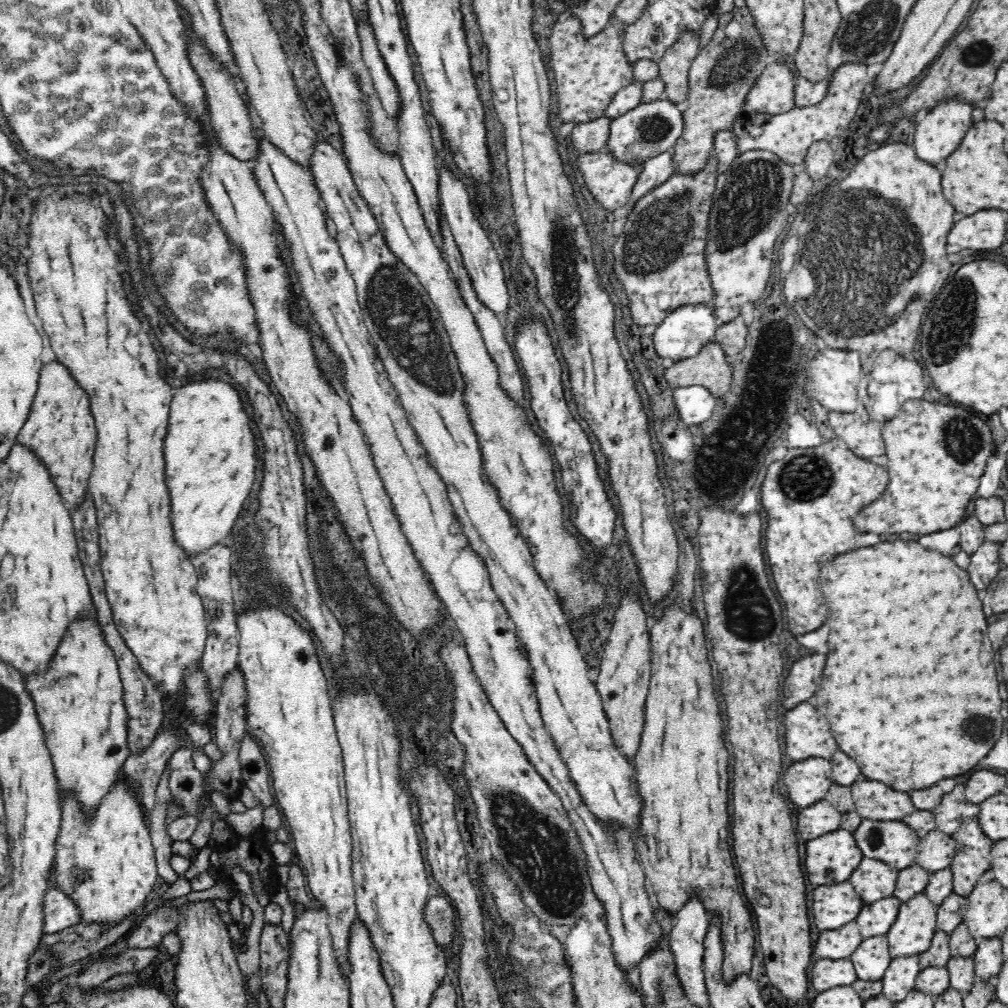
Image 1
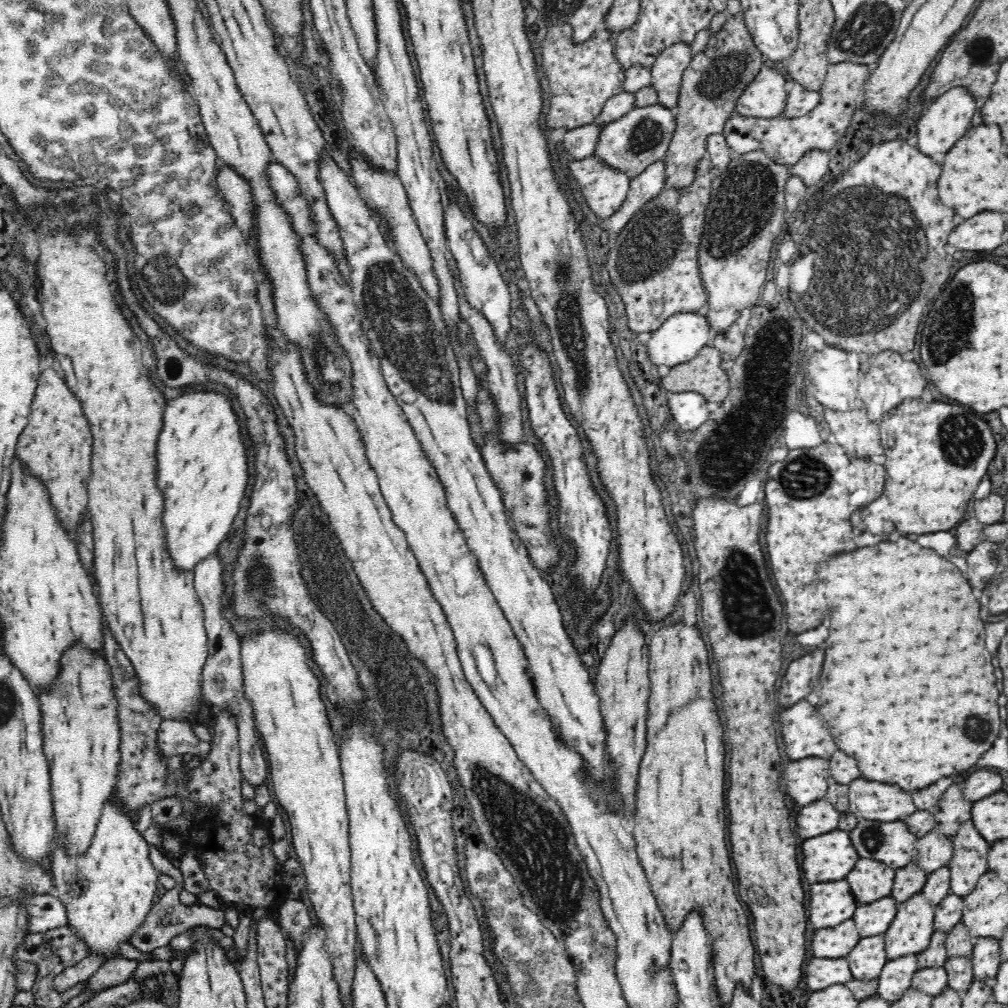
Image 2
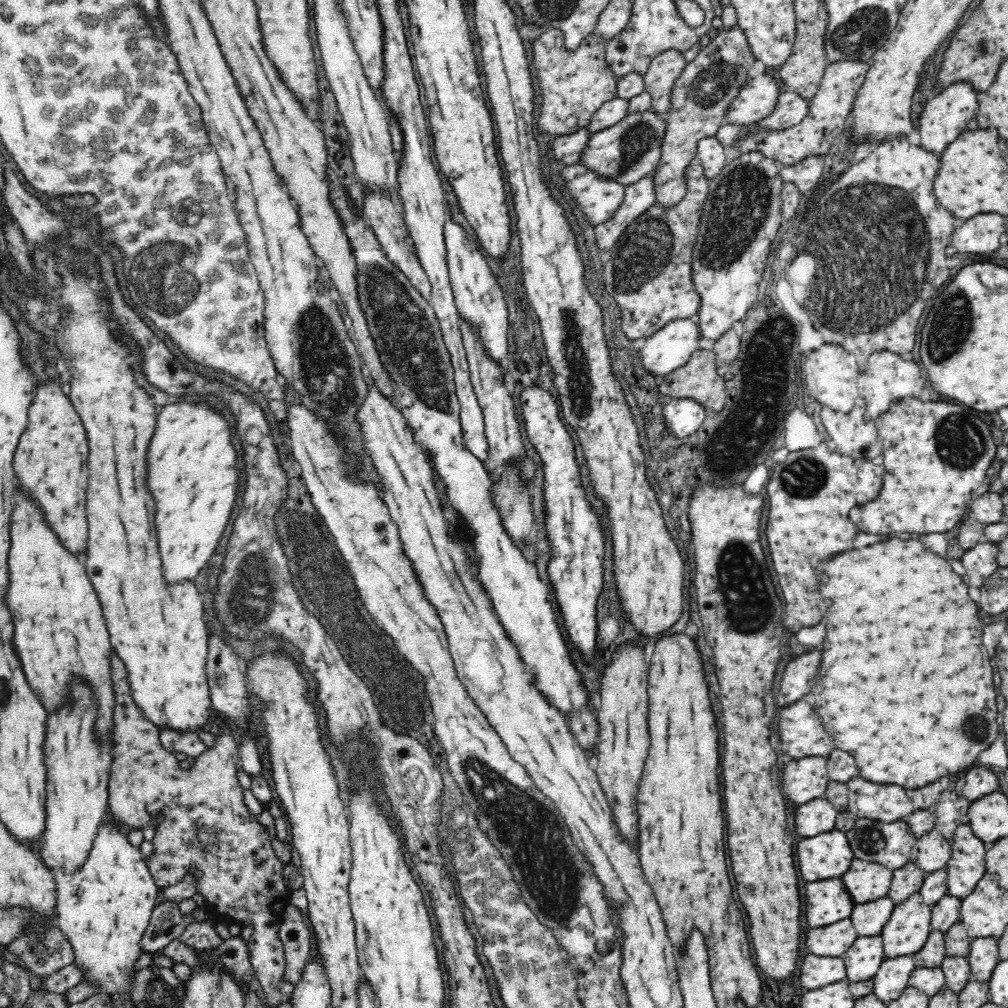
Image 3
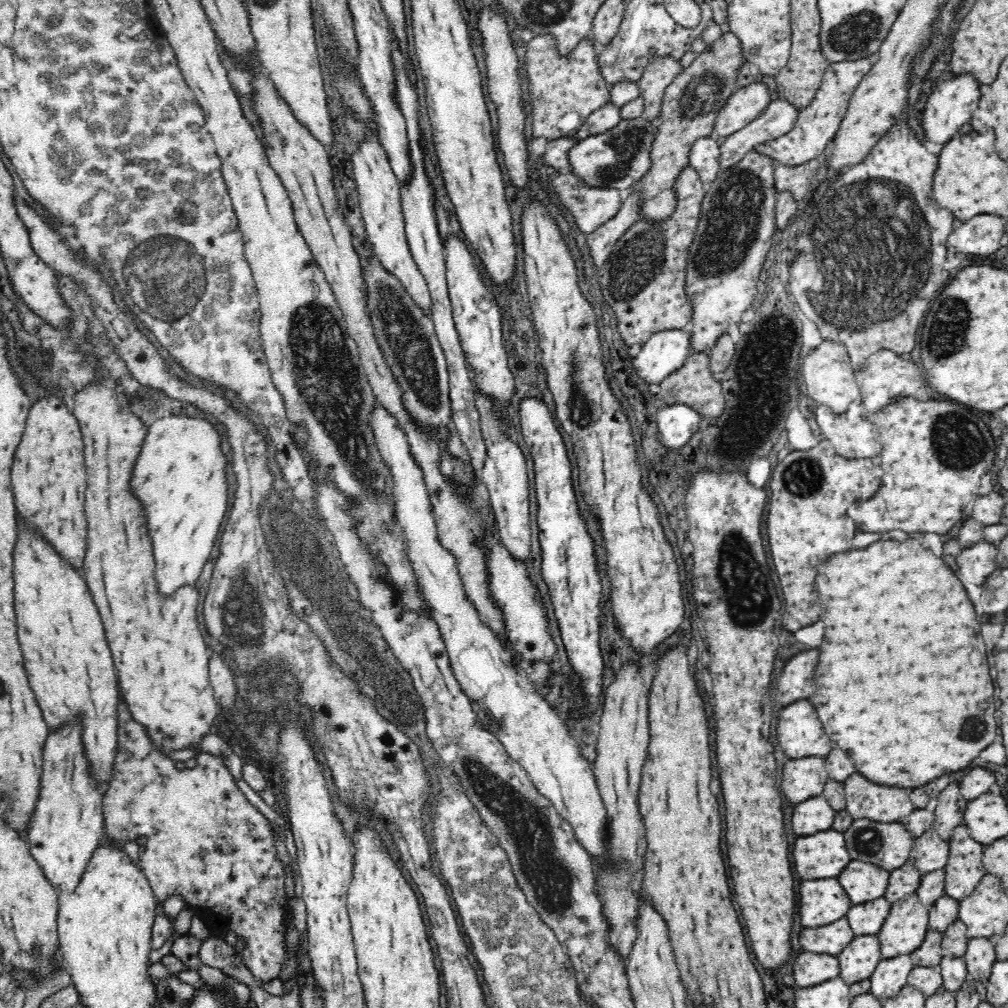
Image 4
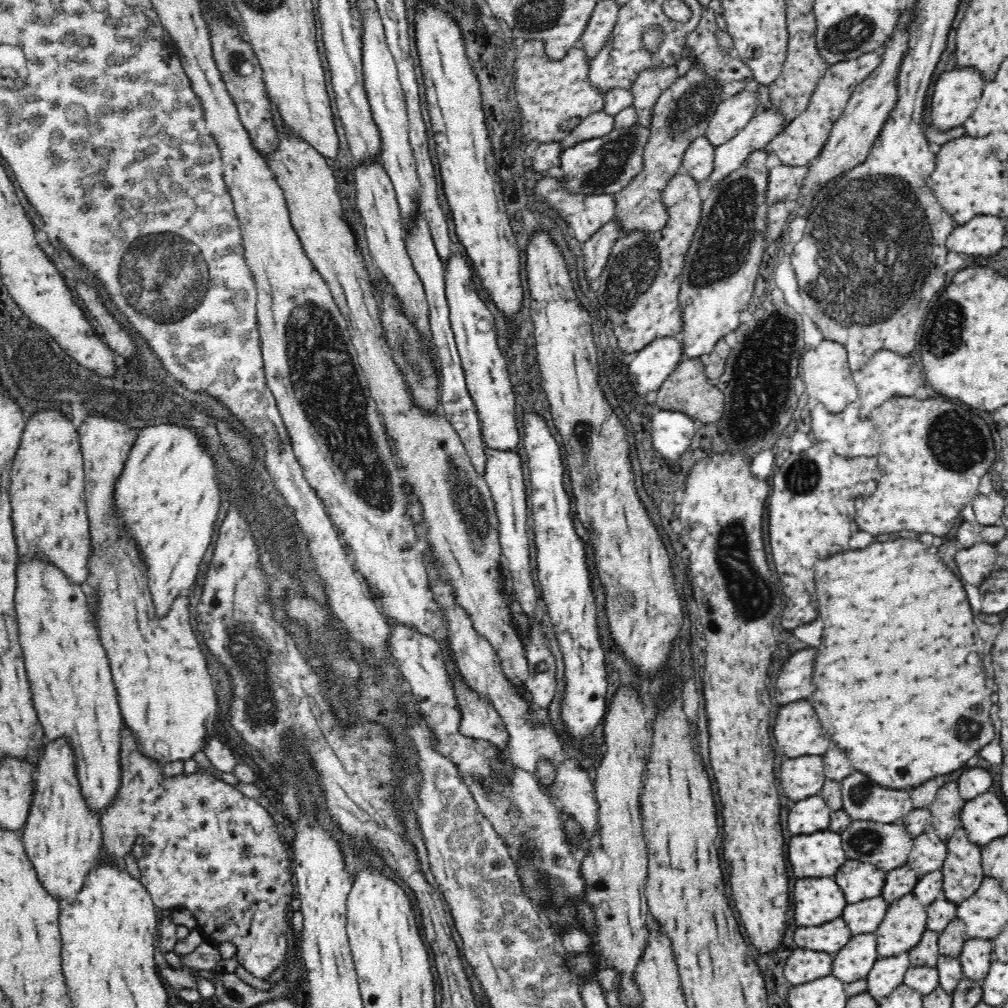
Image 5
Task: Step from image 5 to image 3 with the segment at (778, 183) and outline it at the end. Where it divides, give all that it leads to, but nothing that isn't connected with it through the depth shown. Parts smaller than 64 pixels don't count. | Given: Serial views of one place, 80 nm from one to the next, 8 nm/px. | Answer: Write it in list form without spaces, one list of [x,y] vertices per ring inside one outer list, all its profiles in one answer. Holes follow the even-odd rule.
[[[809,156],[792,166],[779,164],[778,173],[782,184],[794,183],[800,194],[811,192],[822,180],[824,158],[822,156]]]

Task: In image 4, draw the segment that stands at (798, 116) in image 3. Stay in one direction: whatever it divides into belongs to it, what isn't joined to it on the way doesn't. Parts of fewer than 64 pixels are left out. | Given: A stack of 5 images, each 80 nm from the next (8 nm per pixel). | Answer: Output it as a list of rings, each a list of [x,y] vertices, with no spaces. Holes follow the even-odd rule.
[[[786,99],[772,101],[764,112],[758,114],[758,118],[754,118],[750,124],[719,143],[720,170],[718,174],[734,168],[748,152],[755,150],[756,145],[790,132],[798,114],[798,109]]]

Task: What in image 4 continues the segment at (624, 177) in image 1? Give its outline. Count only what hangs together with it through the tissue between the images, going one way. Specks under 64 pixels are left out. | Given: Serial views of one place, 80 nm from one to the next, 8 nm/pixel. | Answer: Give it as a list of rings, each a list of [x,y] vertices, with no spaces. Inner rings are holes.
[[[554,172],[548,180],[548,189],[552,189],[560,204],[570,211],[578,229],[588,236],[599,226],[614,218],[624,202],[624,193],[614,187],[588,187],[576,179],[574,173],[559,174]]]

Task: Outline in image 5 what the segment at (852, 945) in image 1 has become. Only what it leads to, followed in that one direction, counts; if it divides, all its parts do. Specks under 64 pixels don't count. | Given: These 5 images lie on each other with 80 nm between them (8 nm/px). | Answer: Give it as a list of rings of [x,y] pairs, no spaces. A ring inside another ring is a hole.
[[[836,918],[822,926],[798,925],[793,934],[793,942],[798,947],[832,955],[840,950],[852,935],[848,926],[844,924],[844,920]]]

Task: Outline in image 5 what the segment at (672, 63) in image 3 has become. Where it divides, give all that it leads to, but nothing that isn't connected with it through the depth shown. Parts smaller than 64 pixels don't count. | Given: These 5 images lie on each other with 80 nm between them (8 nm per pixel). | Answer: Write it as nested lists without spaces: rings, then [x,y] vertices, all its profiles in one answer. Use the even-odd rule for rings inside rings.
[[[676,66],[663,69],[644,69],[633,82],[630,93],[632,93],[632,109],[636,113],[634,124],[648,127],[650,114],[662,93],[670,88],[678,79]]]

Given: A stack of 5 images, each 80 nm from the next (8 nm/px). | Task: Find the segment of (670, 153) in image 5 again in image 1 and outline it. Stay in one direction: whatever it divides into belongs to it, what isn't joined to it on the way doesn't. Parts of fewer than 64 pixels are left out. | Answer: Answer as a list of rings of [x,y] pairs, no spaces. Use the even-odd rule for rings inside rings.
[[[746,6],[734,7],[719,16],[710,43],[699,49],[688,72],[686,101],[682,105],[682,136],[671,149],[674,159],[672,175],[690,178],[706,166],[712,153],[714,134],[721,130],[730,131],[732,122],[742,111],[748,90],[766,68],[770,55],[762,45]]]

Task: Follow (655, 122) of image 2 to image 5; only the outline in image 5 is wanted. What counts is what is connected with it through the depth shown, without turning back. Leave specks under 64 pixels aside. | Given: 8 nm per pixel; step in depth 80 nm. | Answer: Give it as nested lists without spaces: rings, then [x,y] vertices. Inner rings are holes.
[[[634,124],[627,129],[612,129],[608,134],[604,136],[585,140],[575,144],[574,146],[565,148],[560,153],[559,167],[563,172],[563,176],[558,179],[562,181],[562,187],[568,193],[586,195],[599,195],[599,194],[611,194],[614,195],[622,187],[626,186],[640,170],[642,170],[642,152],[644,146],[646,146],[646,140],[648,138],[648,127],[642,127]]]

